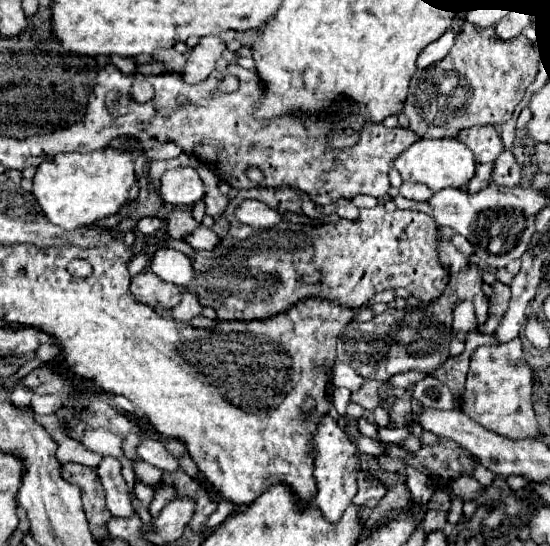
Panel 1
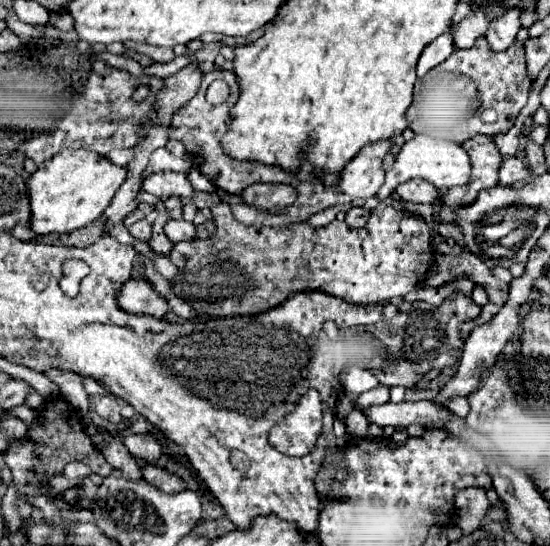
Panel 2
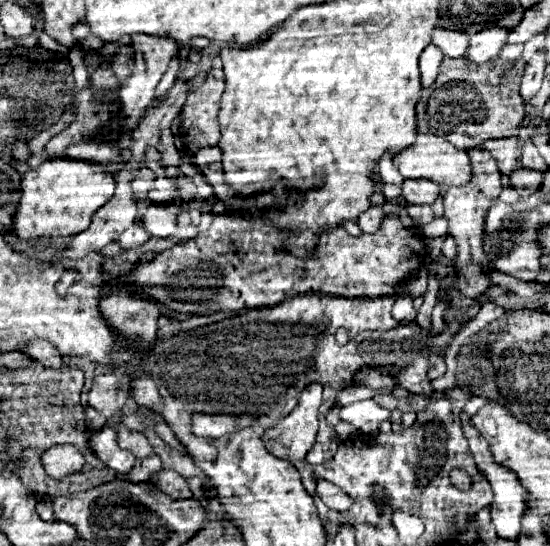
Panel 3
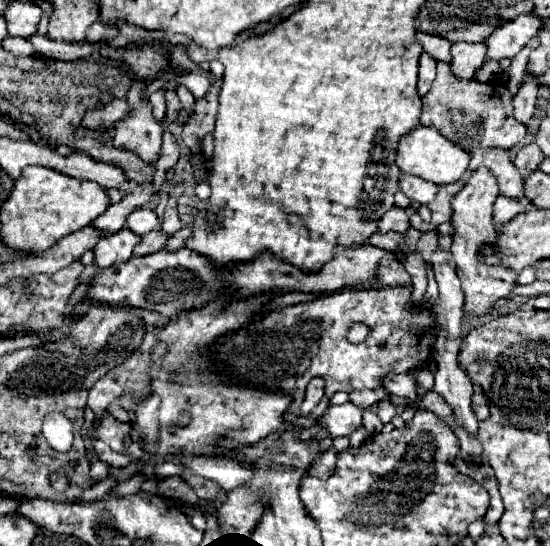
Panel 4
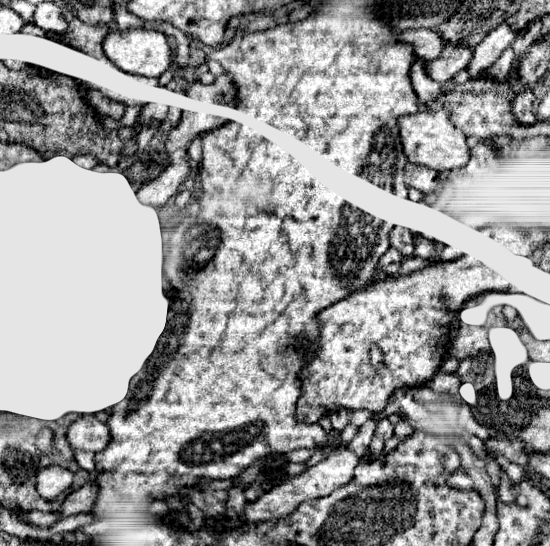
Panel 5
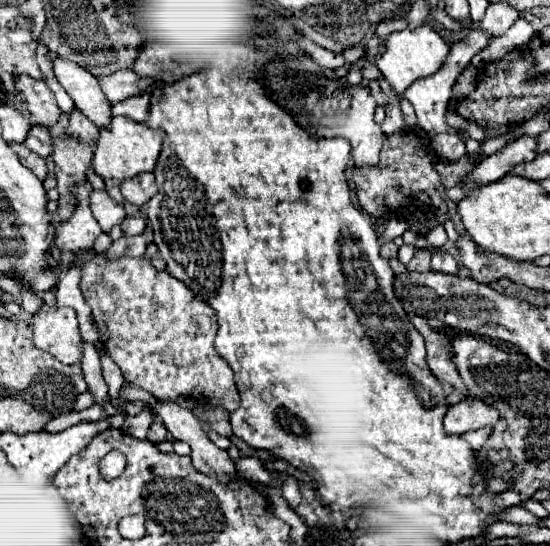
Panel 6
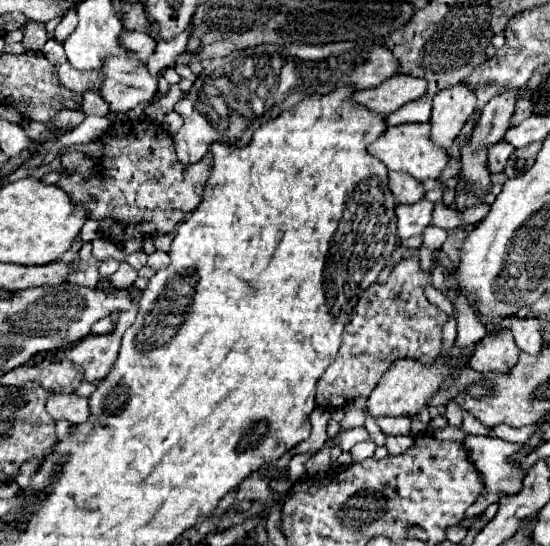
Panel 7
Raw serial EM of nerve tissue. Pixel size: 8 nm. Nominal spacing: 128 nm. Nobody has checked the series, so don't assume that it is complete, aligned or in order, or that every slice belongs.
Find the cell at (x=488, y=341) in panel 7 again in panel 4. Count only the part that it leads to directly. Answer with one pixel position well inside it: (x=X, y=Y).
(x=483, y=285)

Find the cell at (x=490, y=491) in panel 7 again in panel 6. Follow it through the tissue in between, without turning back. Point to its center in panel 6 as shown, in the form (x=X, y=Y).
(x=37, y=458)

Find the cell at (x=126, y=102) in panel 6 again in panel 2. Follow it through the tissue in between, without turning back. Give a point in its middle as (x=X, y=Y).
(x=436, y=53)

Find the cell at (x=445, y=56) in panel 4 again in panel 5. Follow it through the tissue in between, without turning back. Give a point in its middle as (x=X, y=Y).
(x=428, y=46)

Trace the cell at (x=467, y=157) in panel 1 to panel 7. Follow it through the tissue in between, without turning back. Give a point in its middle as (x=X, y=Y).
(x=404, y=148)

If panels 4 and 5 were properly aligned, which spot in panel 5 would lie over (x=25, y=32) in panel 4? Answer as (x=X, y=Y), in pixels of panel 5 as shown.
(x=29, y=21)

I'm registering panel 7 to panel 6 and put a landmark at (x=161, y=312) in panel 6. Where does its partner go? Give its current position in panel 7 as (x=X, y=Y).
(x=388, y=312)

